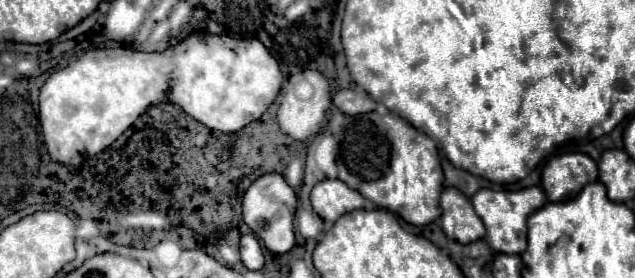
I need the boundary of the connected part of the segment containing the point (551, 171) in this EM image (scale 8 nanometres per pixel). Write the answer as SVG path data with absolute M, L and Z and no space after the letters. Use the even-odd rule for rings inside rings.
M566 153L548 161L542 169L542 189L552 203L580 193L584 185L598 179L596 163L584 153Z

